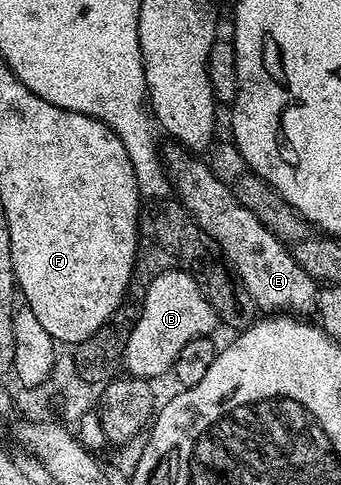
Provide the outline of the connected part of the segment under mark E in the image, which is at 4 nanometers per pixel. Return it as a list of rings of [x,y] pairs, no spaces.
[[[168,144],[162,150],[162,161],[167,169],[171,189],[189,216],[209,234],[220,247],[221,255],[234,271],[239,285],[248,295],[247,301],[260,312],[291,312],[296,316],[308,316],[316,305],[318,284],[294,260],[291,249],[279,242],[271,232],[236,199],[233,187],[218,180],[207,161],[200,162],[195,153],[179,144]]]

